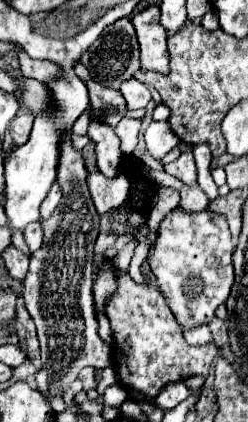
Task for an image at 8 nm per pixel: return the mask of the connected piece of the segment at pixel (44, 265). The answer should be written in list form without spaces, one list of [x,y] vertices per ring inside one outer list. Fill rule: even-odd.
[[[65,136],[57,170],[63,198],[55,212],[41,220],[43,244],[31,254],[31,264],[21,286],[21,296],[37,326],[41,342],[43,368],[35,374],[37,388],[51,394],[67,392],[85,366],[107,368],[113,364],[113,348],[99,338],[93,312],[93,246],[99,236],[99,214],[91,202],[85,176],[83,156],[73,150],[71,138]]]

